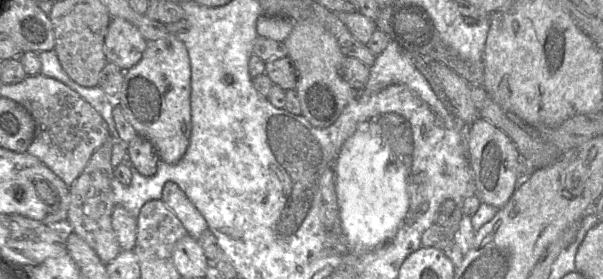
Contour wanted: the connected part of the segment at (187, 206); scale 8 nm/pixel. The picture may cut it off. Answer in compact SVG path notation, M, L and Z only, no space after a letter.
M165 183L161 200L182 222L191 237L199 239L210 232L205 218L176 183Z

